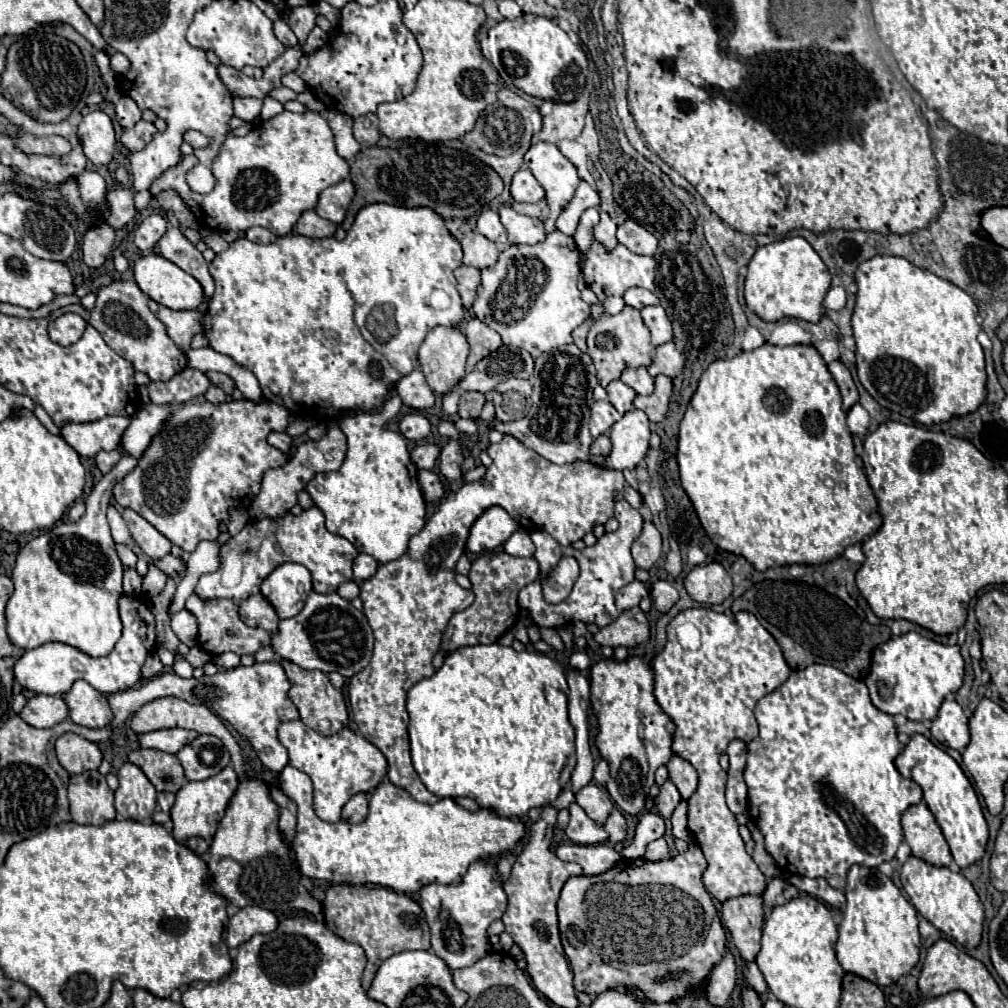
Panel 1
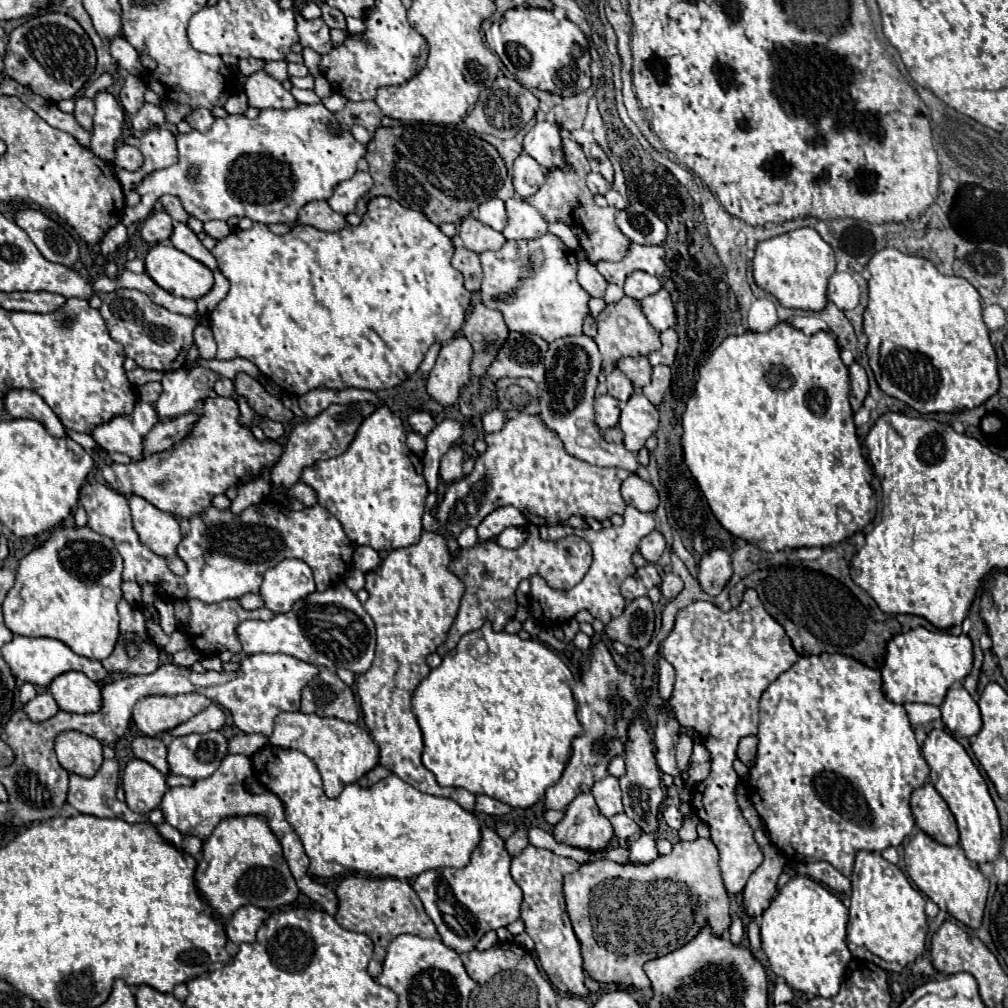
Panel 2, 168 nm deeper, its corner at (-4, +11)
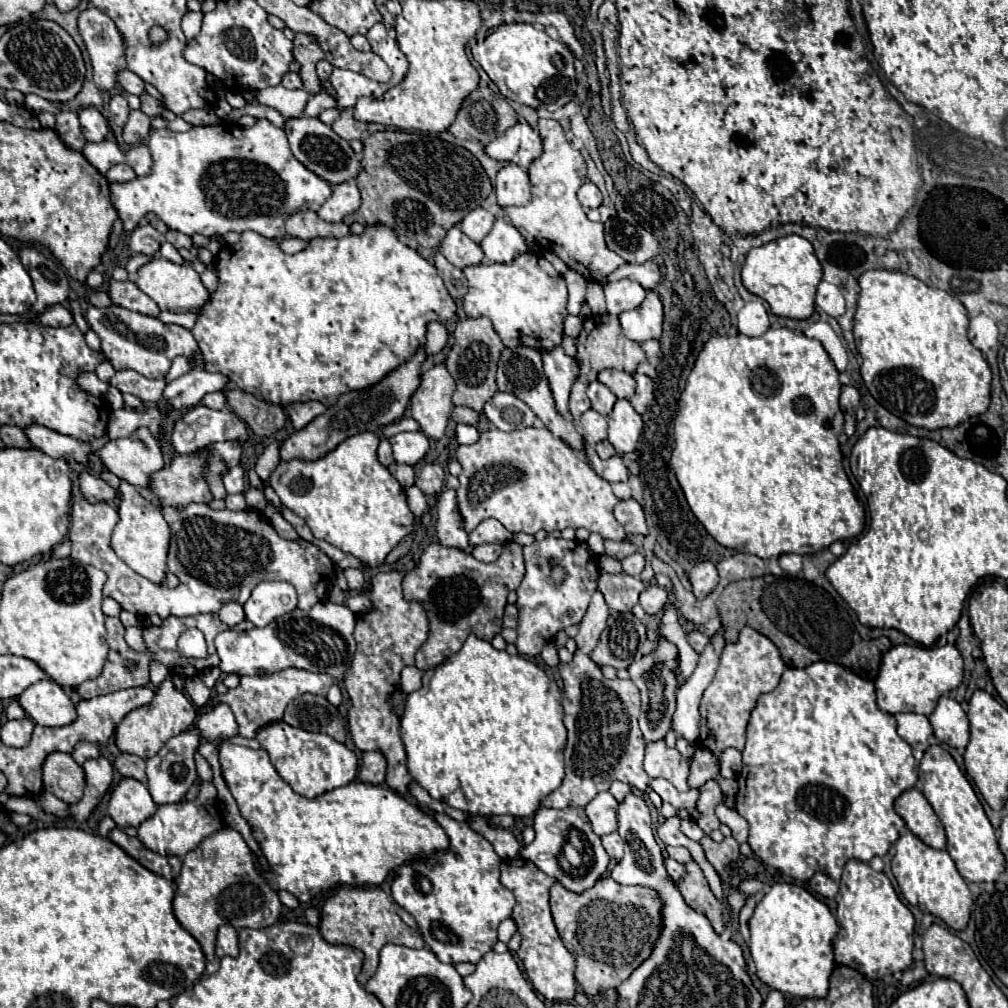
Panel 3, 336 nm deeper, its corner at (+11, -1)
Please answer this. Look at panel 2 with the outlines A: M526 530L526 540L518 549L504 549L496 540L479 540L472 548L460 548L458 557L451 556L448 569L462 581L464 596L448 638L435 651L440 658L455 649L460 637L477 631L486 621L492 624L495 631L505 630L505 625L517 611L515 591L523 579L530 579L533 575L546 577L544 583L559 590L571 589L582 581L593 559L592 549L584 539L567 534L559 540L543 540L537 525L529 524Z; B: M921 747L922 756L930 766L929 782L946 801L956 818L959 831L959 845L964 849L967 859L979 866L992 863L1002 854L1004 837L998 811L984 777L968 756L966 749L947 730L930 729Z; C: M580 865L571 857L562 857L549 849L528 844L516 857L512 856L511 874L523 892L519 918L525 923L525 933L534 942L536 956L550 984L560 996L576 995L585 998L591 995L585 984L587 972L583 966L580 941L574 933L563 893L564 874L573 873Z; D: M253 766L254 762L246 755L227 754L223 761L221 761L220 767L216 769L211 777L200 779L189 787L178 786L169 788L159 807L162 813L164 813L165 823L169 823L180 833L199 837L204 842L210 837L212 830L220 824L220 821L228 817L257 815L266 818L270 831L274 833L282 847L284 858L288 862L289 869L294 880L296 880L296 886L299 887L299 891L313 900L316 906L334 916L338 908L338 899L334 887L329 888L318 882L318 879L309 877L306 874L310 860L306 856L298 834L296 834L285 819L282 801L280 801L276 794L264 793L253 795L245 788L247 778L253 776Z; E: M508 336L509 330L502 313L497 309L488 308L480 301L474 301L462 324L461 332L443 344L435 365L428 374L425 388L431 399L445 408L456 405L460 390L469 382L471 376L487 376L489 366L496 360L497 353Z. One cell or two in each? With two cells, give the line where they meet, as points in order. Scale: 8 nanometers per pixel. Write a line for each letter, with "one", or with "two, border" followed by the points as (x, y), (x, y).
A: one
B: one
C: one
D: one
E: two, border (460, 332), (471, 346), (471, 375)

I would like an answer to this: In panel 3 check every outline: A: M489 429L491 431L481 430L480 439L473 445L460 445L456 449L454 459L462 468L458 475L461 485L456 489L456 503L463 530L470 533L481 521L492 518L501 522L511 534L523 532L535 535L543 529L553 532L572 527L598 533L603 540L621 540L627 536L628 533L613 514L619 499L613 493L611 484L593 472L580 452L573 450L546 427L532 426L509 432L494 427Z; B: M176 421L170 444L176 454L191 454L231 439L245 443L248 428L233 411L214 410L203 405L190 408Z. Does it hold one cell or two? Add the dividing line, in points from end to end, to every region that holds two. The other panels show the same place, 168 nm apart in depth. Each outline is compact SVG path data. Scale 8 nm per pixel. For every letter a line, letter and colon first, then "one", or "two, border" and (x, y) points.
A: one
B: one

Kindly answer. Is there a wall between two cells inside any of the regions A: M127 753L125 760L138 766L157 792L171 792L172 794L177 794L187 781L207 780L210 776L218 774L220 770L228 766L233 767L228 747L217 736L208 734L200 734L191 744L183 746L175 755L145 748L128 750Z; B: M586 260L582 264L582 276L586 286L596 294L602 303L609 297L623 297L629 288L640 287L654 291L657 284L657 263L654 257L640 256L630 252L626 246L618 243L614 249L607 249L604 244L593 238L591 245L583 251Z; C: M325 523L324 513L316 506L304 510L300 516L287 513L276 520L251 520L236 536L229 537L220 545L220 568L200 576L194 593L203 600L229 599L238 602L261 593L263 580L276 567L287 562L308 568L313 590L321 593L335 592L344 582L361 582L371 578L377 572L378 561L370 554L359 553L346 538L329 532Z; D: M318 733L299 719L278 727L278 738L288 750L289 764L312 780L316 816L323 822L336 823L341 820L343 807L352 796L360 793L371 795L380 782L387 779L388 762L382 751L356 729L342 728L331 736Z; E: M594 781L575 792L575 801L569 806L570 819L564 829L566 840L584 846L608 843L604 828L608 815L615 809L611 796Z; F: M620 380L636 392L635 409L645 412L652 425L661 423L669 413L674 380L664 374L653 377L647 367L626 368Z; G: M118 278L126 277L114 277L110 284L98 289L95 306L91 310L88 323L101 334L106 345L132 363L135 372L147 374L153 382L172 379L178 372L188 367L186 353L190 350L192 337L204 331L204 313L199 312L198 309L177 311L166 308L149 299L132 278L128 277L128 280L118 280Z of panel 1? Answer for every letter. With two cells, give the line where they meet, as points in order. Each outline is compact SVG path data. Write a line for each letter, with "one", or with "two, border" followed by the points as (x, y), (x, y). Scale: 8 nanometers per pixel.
A: two, border (176, 755), (183, 768), (186, 781)
B: one
C: two, border (359, 553), (352, 563), (352, 575), (355, 580)
D: one
E: two, border (574, 803), (577, 803), (588, 816), (603, 825)
F: two, border (655, 377), (653, 390), (647, 395), (637, 395)
G: two, border (149, 299), (147, 301), (149, 310), (166, 329), (167, 335), (185, 353)

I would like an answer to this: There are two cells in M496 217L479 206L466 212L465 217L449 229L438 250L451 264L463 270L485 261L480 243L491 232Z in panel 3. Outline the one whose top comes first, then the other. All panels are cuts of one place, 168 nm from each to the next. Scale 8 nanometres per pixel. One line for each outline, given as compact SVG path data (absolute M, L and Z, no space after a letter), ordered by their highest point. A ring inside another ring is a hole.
M479 206L473 211L466 212L465 217L458 223L461 231L475 243L481 243L483 238L491 232L496 217Z
M459 226L449 229L437 249L451 264L461 270L485 261L480 243L475 243L467 237Z

